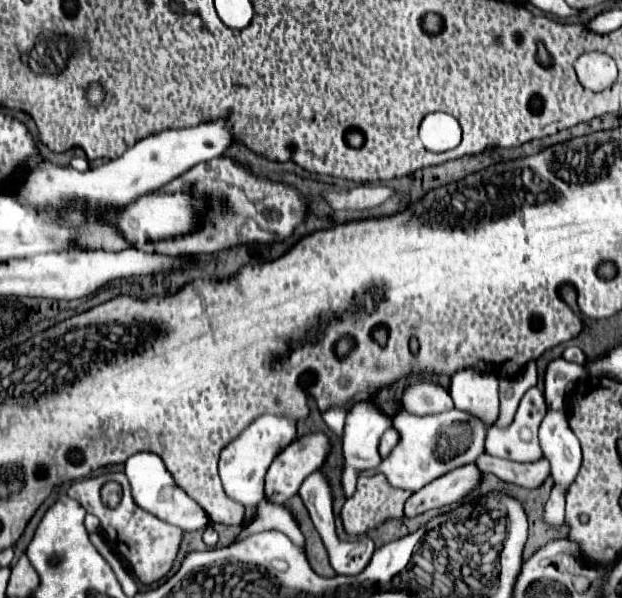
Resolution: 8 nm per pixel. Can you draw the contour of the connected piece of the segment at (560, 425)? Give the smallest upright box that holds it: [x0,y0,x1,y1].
[540,409,582,527]

